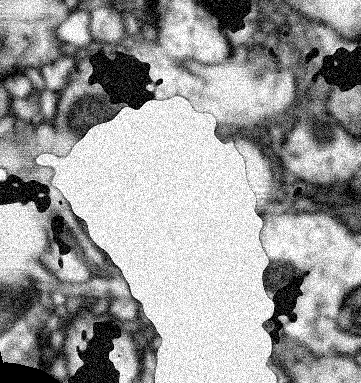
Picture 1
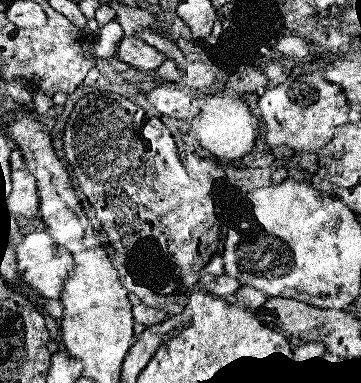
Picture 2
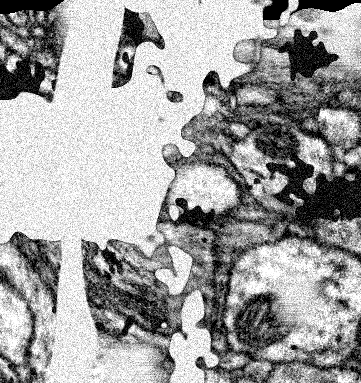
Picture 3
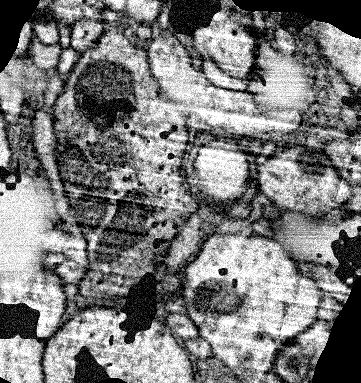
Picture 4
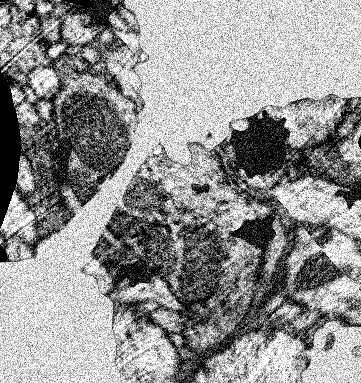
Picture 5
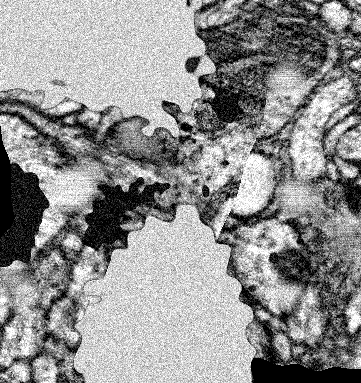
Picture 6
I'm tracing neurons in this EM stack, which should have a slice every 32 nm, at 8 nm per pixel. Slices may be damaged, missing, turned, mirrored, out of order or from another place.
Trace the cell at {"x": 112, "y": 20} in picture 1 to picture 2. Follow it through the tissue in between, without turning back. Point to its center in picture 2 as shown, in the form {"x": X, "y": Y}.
{"x": 132, "y": 51}

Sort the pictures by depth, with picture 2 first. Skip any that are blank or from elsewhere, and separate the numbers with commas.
2, 3, 6, 5, 4, 1

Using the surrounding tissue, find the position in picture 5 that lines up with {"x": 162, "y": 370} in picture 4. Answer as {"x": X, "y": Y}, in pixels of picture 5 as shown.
{"x": 283, "y": 364}

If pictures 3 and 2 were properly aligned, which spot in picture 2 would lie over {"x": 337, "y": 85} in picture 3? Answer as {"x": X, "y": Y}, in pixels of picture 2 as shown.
{"x": 341, "y": 40}

